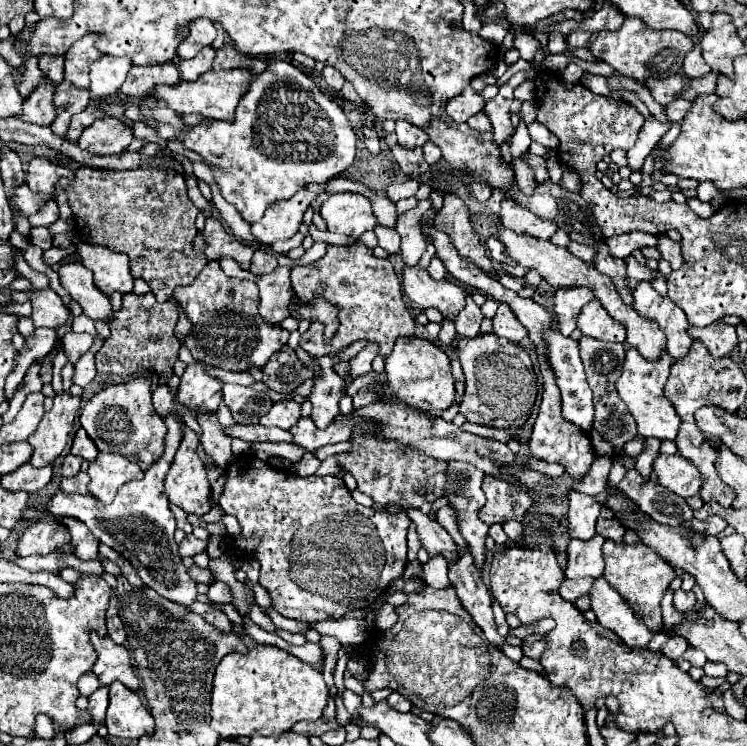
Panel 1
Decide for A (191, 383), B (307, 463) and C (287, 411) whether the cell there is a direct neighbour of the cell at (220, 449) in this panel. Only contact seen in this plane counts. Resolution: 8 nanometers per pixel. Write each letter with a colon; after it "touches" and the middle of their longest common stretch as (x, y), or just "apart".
A: touches (204, 411)
B: apart
C: apart

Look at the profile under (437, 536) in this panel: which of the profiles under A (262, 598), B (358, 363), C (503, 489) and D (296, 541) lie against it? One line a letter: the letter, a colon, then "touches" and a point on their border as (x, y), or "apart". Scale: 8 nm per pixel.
A: apart
B: apart
C: apart
D: touches (408, 515)

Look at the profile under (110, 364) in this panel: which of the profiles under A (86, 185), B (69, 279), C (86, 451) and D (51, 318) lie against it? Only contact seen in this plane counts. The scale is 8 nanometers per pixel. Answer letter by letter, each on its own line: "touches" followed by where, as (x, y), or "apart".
A: touches (157, 299)
B: touches (113, 319)
C: apart
D: apart

